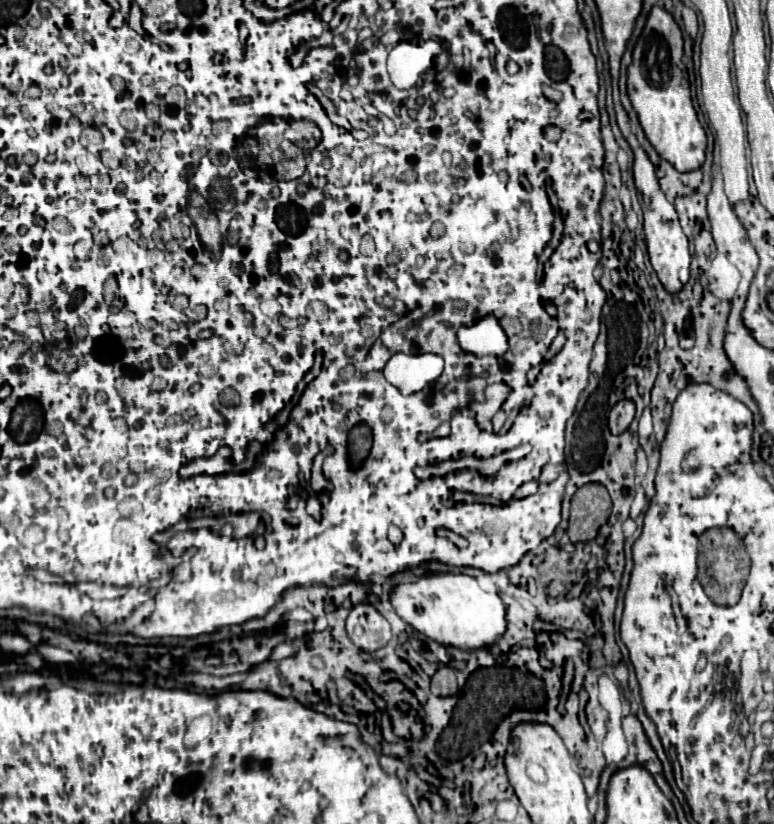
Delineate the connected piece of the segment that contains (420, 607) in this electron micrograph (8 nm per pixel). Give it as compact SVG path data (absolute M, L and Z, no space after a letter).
M430 574L412 584L400 584L394 588L390 602L404 622L442 646L488 648L496 644L508 628L502 598L496 592L482 590L476 578L466 574Z

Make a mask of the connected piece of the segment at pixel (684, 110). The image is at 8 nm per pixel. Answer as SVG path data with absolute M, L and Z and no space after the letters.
M654 6L632 52L632 64L628 66L628 96L642 130L656 152L678 172L690 172L704 164L706 132L700 126L692 106L688 72L682 64L683 45L682 32L672 14L660 6Z

